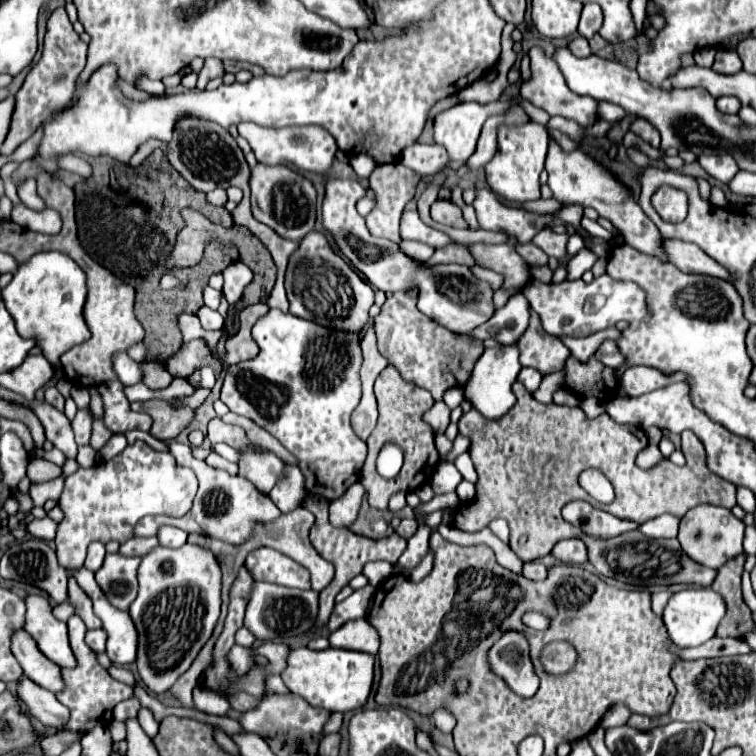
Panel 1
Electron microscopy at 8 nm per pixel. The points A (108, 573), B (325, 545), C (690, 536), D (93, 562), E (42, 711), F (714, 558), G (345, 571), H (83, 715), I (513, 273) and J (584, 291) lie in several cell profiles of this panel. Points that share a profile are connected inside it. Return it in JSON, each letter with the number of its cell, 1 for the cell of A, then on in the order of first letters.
{"A":1,"B":2,"C":3,"D":4,"E":5,"F":3,"G":2,"H":6,"I":7,"J":8}

